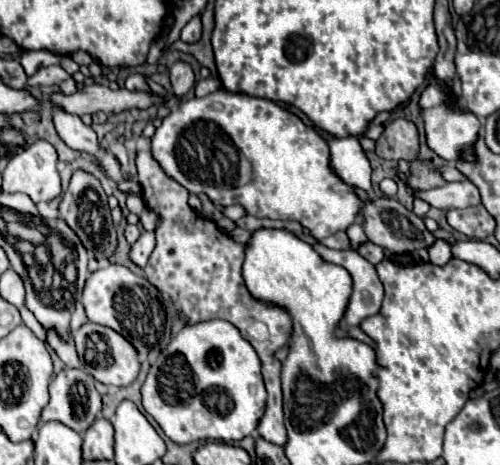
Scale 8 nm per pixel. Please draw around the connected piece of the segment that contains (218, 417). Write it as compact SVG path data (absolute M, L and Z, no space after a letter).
M214 319L184 327L150 367L142 385L142 405L174 443L192 443L200 439L240 441L256 429L266 405L260 359L252 345L244 341L238 329L228 321Z

